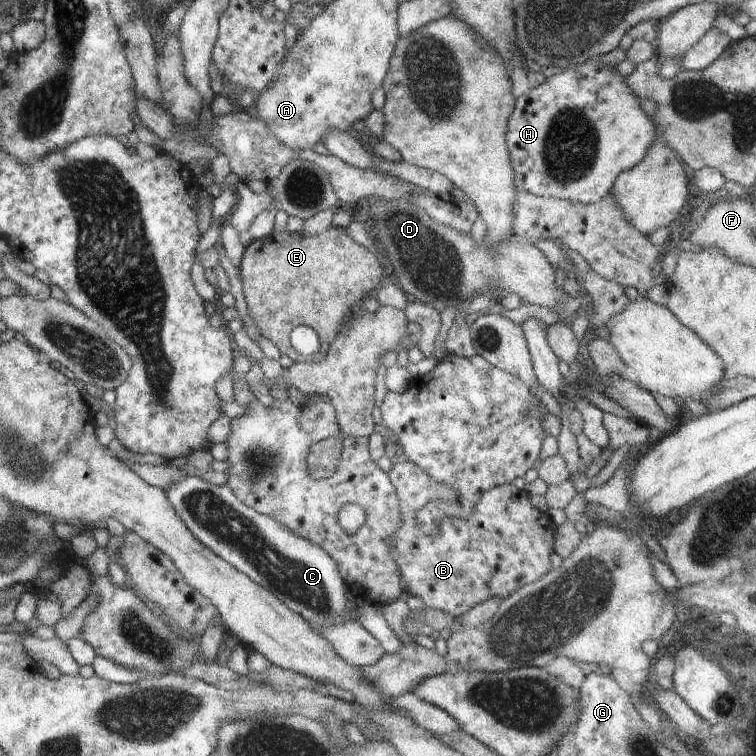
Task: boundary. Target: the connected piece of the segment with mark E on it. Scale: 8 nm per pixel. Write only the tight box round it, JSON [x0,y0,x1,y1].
[239,226,385,363]

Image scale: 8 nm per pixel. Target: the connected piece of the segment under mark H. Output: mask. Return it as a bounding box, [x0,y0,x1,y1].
[505,58,665,205]

